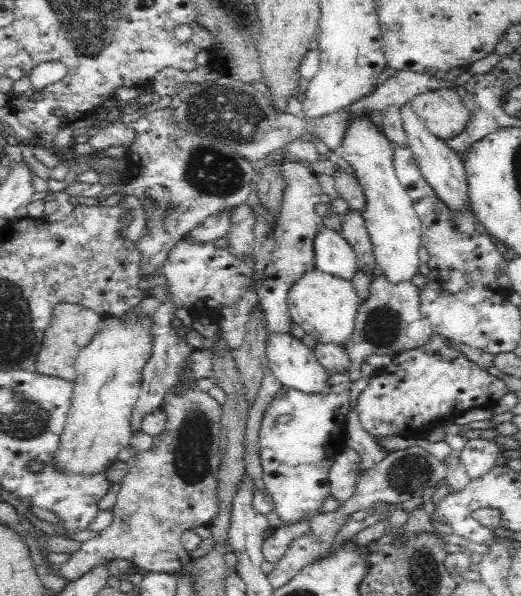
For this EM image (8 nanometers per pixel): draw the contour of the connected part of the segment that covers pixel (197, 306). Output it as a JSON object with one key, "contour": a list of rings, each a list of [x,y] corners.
{"contour":[[[184,237],[175,243],[169,251],[161,271],[161,282],[167,284],[165,291],[175,306],[182,307],[190,313],[192,319],[208,317],[218,323],[221,311],[226,306],[237,303],[252,282],[253,255],[251,257],[235,257],[225,248],[216,248],[211,243],[192,243]]]}

